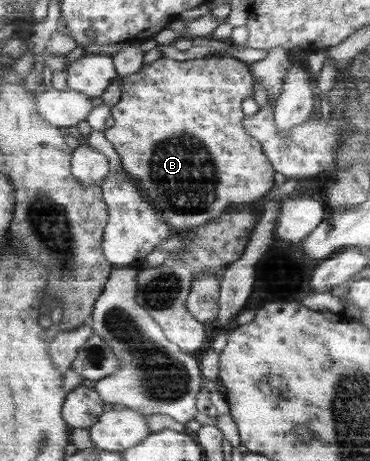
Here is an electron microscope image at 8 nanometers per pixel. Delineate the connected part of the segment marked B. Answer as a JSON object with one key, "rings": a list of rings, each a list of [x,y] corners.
{"rings":[[[160,56],[138,73],[121,76],[121,100],[112,108],[115,124],[105,131],[106,137],[119,153],[123,169],[173,228],[182,231],[205,225],[232,205],[258,202],[276,186],[273,163],[245,128],[243,101],[254,95],[249,66],[232,57],[176,61]]]}

